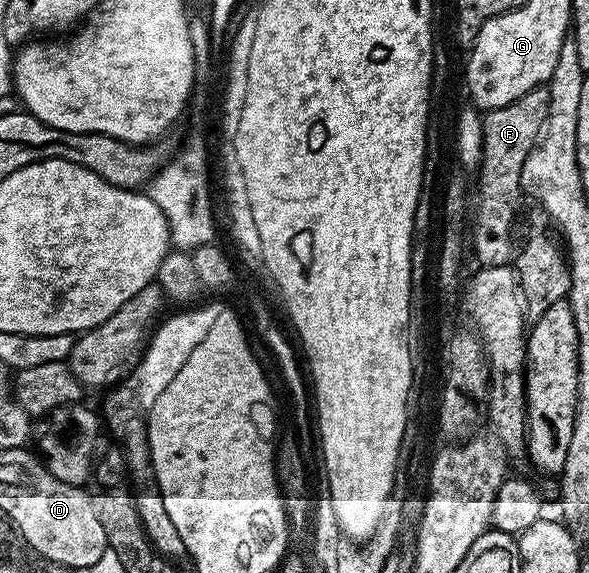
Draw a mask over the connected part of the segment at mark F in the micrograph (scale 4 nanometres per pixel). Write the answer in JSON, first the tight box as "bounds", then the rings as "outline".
{"bounds":[469,86,549,267],"outline":[[[546,86],[535,87],[525,97],[517,97],[509,105],[496,111],[486,112],[483,120],[483,163],[479,166],[479,200],[475,203],[475,224],[469,227],[469,245],[475,249],[478,261],[485,267],[506,267],[512,262],[517,251],[517,243],[511,240],[511,226],[515,223],[515,210],[521,196],[521,167],[534,149],[543,133],[545,117],[549,113],[549,93]]]}

